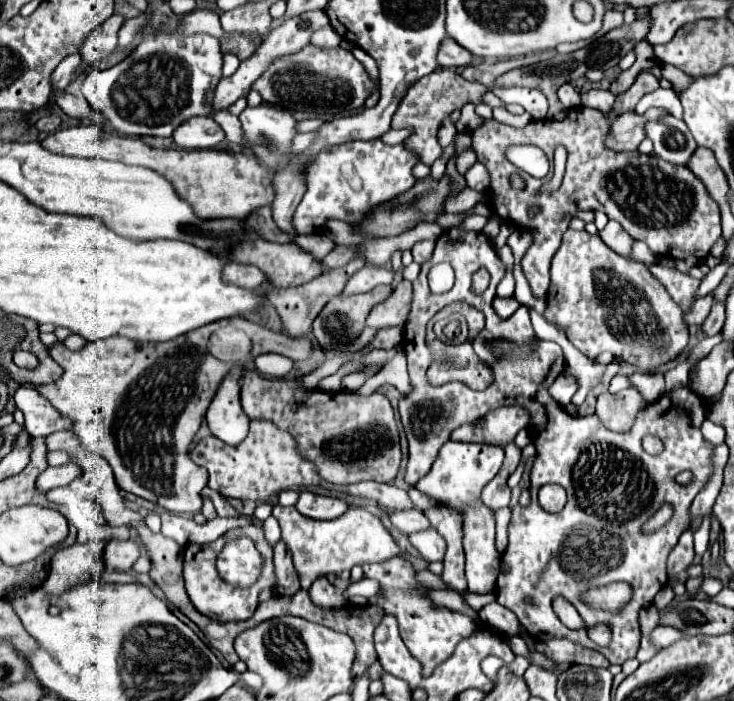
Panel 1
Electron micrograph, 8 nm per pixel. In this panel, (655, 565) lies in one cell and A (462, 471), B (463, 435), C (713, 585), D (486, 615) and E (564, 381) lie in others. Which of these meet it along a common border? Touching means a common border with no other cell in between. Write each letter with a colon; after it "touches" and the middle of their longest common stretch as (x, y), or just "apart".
A: touches (433, 462)
B: touches (494, 409)
C: apart
D: touches (511, 611)
E: touches (551, 395)

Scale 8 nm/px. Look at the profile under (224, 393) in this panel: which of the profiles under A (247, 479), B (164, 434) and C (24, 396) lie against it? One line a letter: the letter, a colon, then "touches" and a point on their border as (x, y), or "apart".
A: touches (230, 443)
B: touches (209, 404)
C: apart

